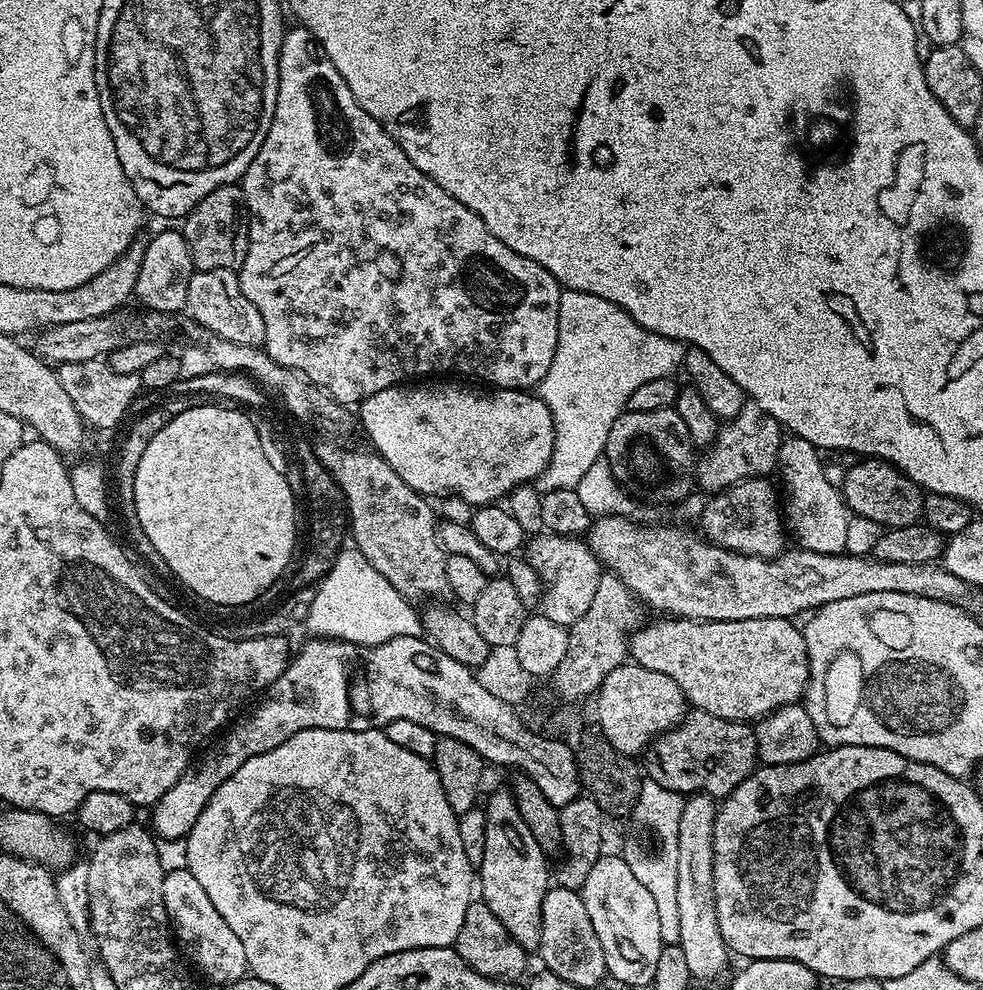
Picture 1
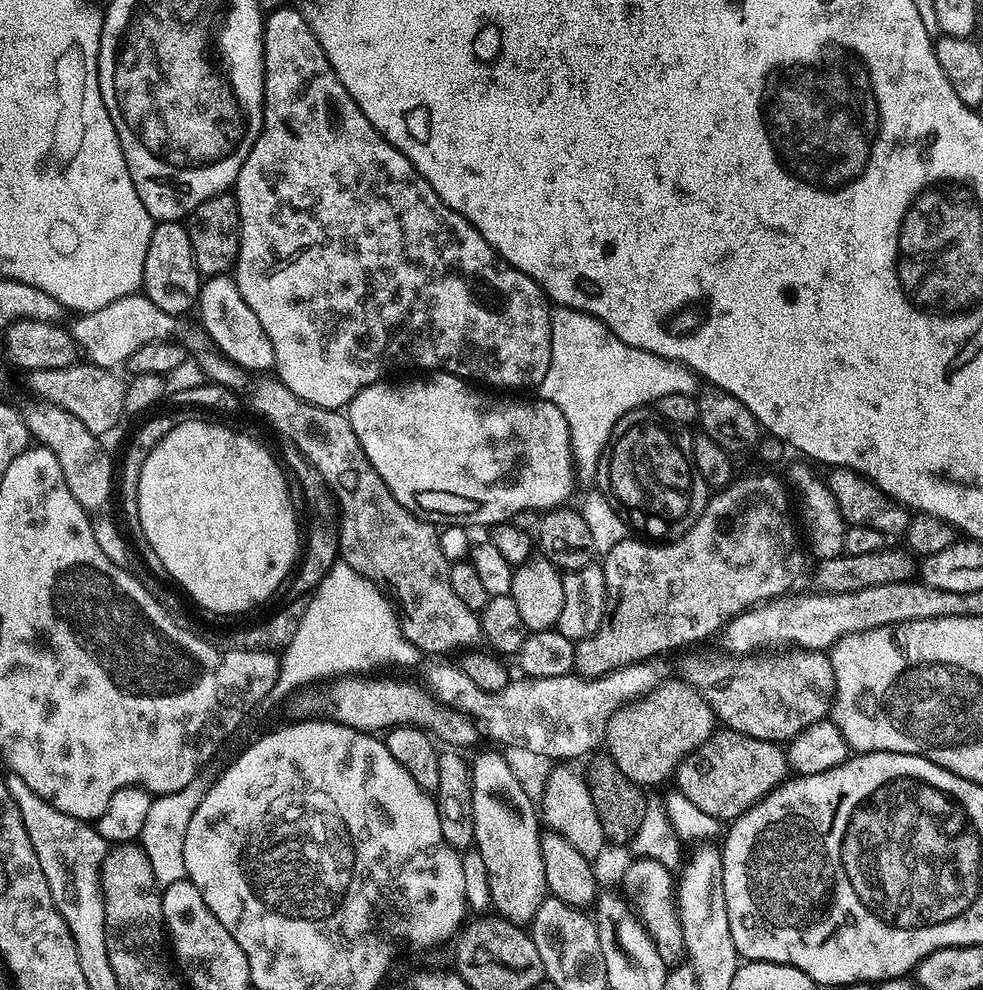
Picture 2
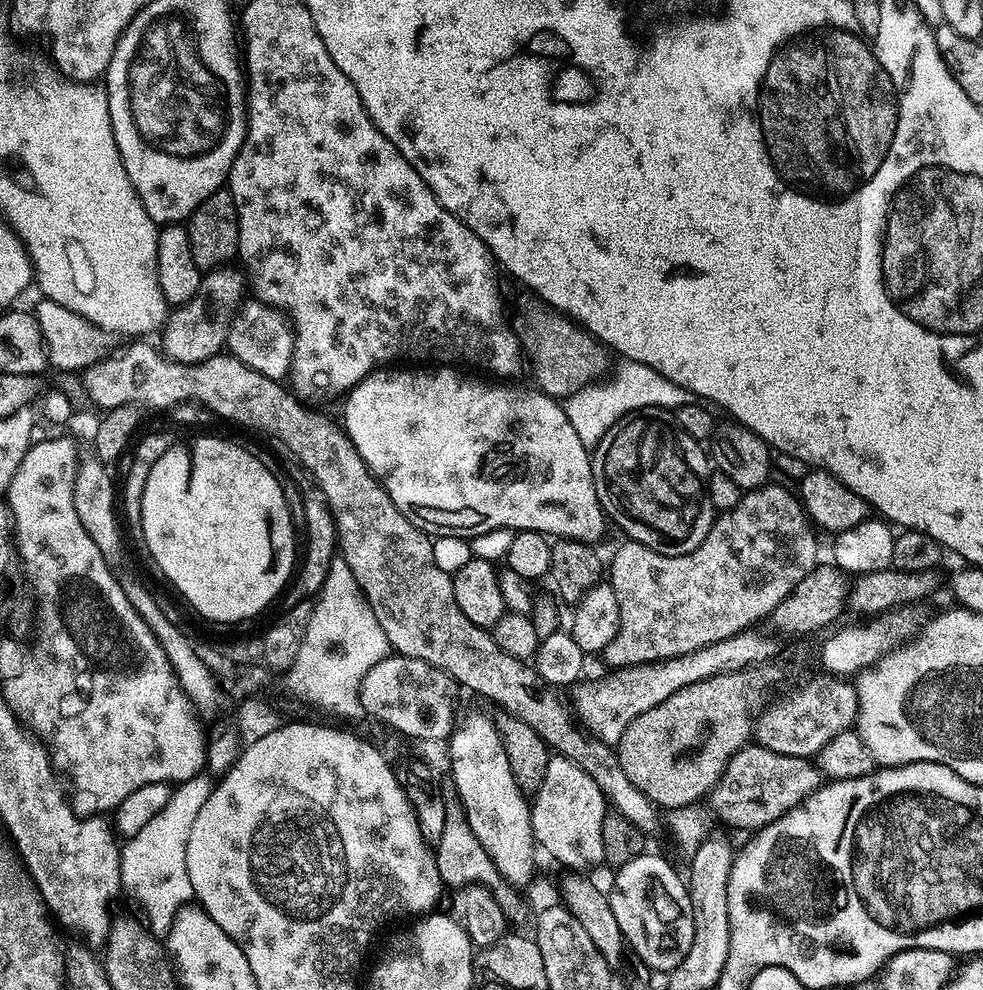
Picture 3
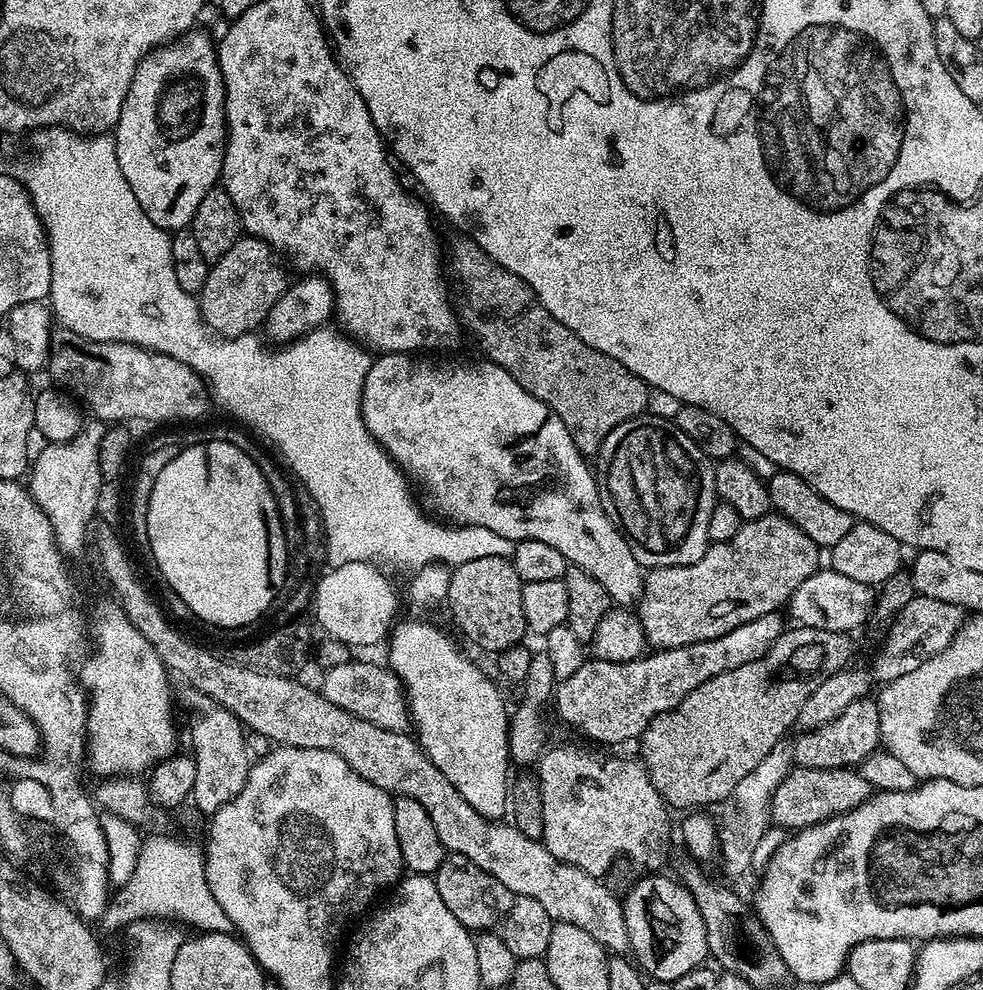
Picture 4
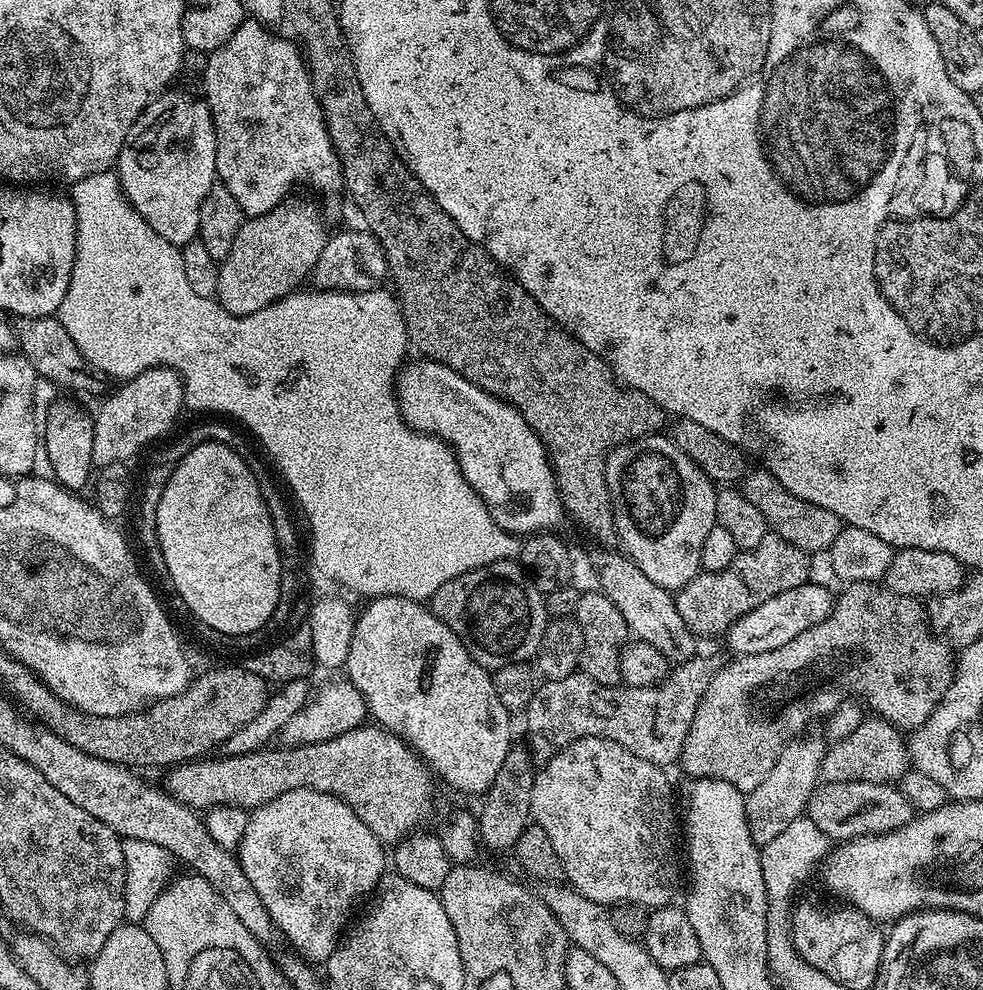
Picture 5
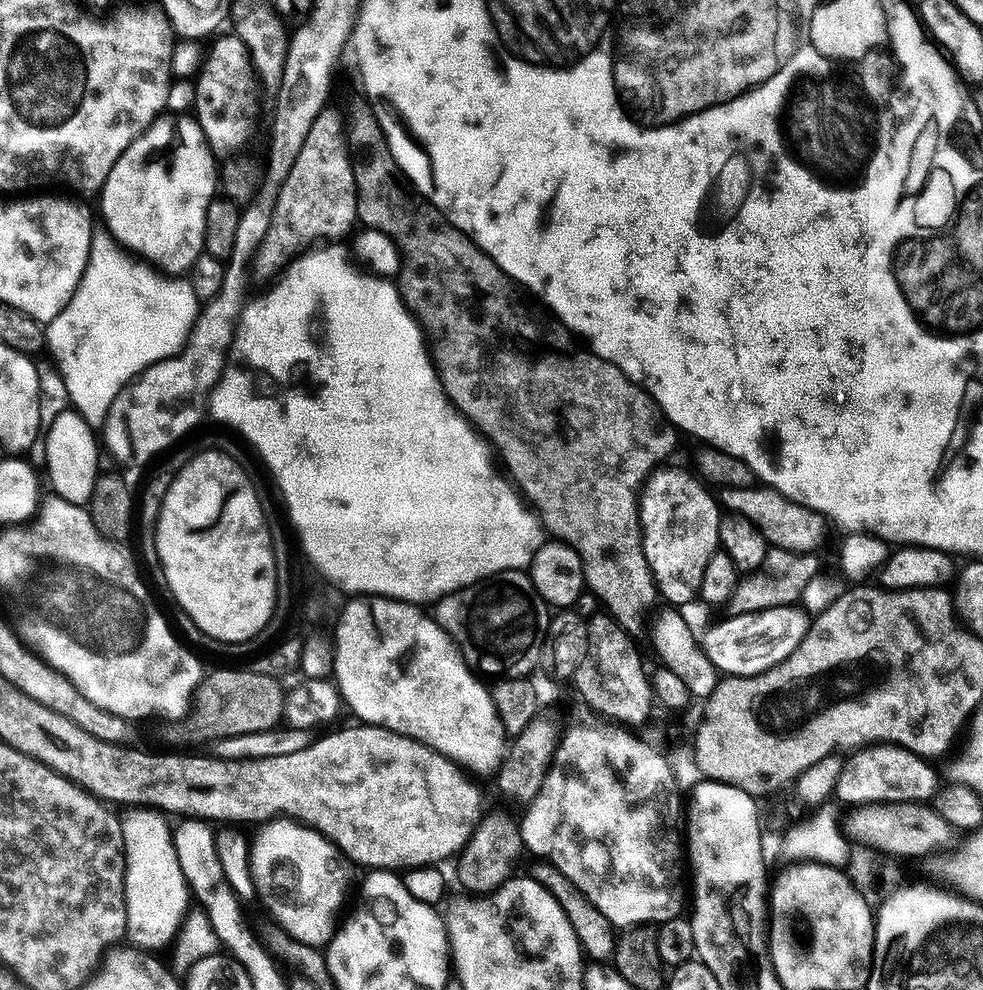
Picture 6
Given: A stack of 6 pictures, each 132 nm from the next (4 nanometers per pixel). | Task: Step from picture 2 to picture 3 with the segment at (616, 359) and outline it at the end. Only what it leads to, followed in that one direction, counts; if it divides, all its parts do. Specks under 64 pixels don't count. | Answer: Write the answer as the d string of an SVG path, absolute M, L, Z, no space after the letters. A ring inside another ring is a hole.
M621 363L621 368L611 377L612 384L598 382L586 387L578 394L569 397L564 403L564 412L570 418L570 426L578 433L578 438L589 450L595 449L596 443L603 438L606 430L614 426L626 414L637 412L643 408L667 408L675 410L693 403L694 397L690 390L670 382L658 370L645 364Z

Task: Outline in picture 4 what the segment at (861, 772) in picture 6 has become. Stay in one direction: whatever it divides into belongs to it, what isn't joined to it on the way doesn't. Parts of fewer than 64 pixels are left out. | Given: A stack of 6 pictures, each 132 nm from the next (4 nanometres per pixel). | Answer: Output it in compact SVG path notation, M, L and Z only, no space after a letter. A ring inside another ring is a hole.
M865 698L850 702L838 718L834 718L828 724L821 724L809 731L807 734L800 734L796 741L790 747L790 755L797 765L801 768L852 768L859 766L871 752L877 751L881 747L880 733L882 725L878 718L879 703L875 699Z

